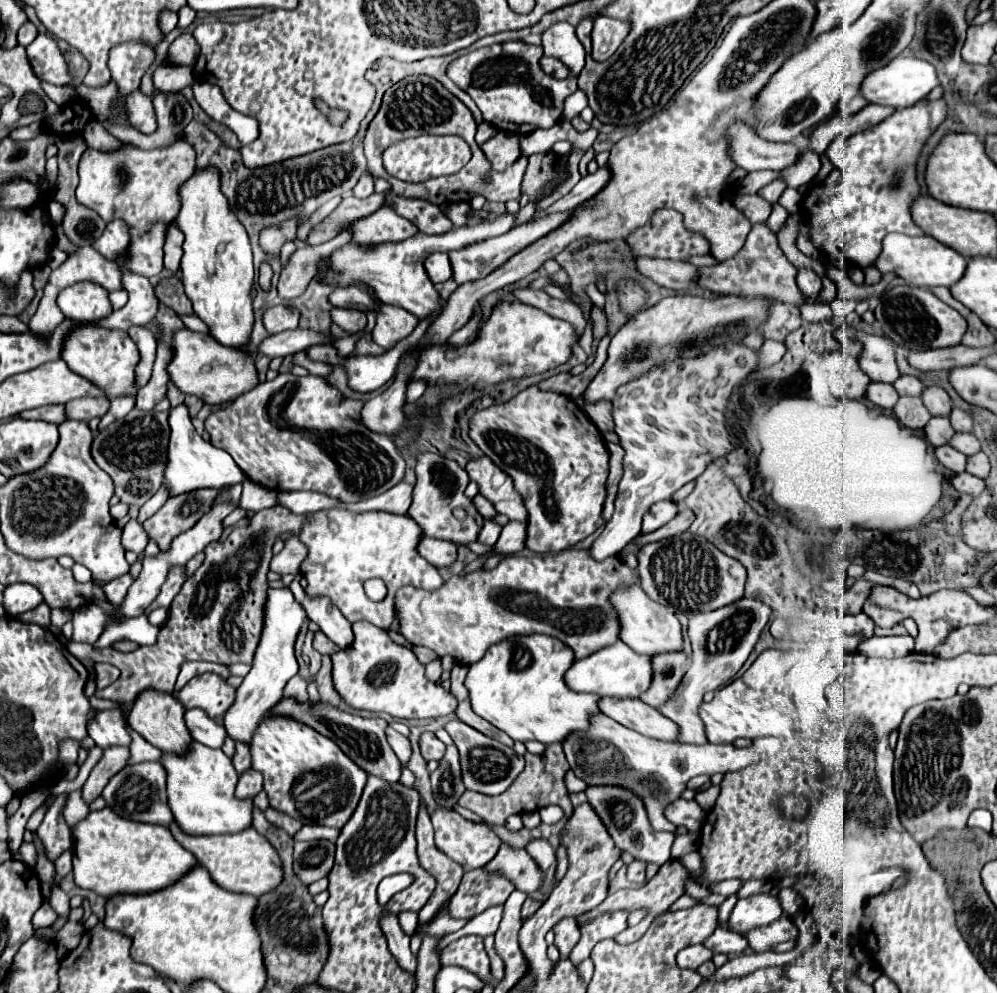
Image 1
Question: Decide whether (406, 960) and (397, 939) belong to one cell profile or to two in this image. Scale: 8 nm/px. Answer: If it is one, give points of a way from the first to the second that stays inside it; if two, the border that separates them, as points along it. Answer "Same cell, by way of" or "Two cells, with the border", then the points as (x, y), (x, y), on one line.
Same cell, by way of (401, 950)

